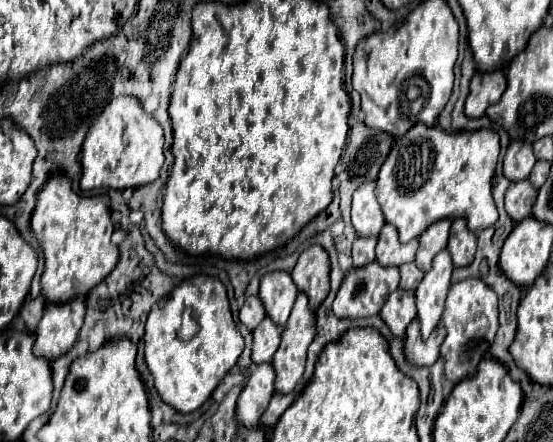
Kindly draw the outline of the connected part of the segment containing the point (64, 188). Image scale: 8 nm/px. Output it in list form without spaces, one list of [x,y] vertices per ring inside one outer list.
[[[53,176],[41,192],[37,194],[37,204],[31,214],[31,228],[35,232],[35,238],[39,240],[45,256],[45,272],[41,276],[41,288],[47,298],[47,302],[67,302],[71,298],[85,298],[91,288],[95,288],[99,282],[103,282],[111,270],[119,262],[119,248],[113,244],[113,222],[109,214],[109,198],[107,196],[79,196],[71,190],[71,180],[67,176]]]

